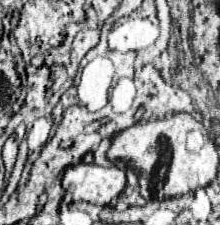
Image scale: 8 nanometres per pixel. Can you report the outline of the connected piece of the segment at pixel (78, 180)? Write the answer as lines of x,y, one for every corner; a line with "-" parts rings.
75,164
63,174
63,190
73,196
73,200
83,200
99,206
107,206
125,188
125,170
97,164

